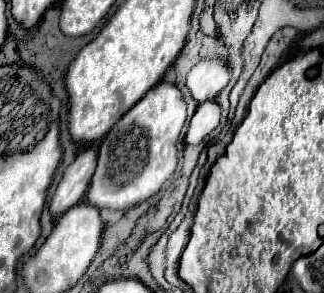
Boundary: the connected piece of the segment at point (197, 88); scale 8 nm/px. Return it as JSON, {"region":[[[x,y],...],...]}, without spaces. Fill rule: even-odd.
{"region":[[[203,59],[187,75],[187,87],[197,103],[215,99],[229,83],[229,67],[225,59]]]}

